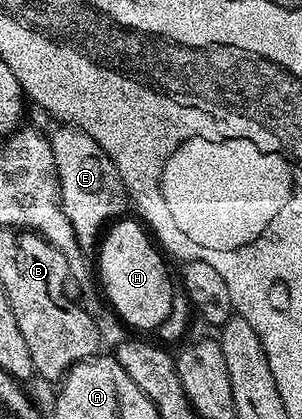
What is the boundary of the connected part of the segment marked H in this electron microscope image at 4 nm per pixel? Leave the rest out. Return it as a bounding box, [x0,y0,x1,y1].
[98,219,176,330]

